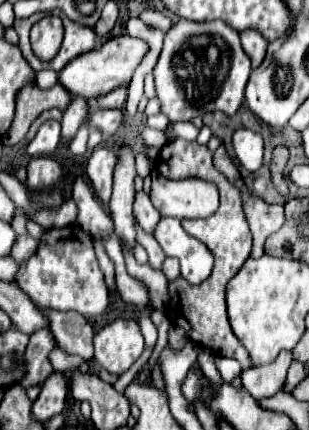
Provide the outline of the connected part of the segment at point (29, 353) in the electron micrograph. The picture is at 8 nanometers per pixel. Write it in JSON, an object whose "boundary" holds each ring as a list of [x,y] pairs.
{"boundary":[[[40,329],[34,335],[30,335],[30,343],[26,347],[26,377],[20,381],[20,385],[24,389],[40,385],[50,373],[52,373],[52,365],[48,361],[48,353],[54,347],[54,337],[48,329]]]}

